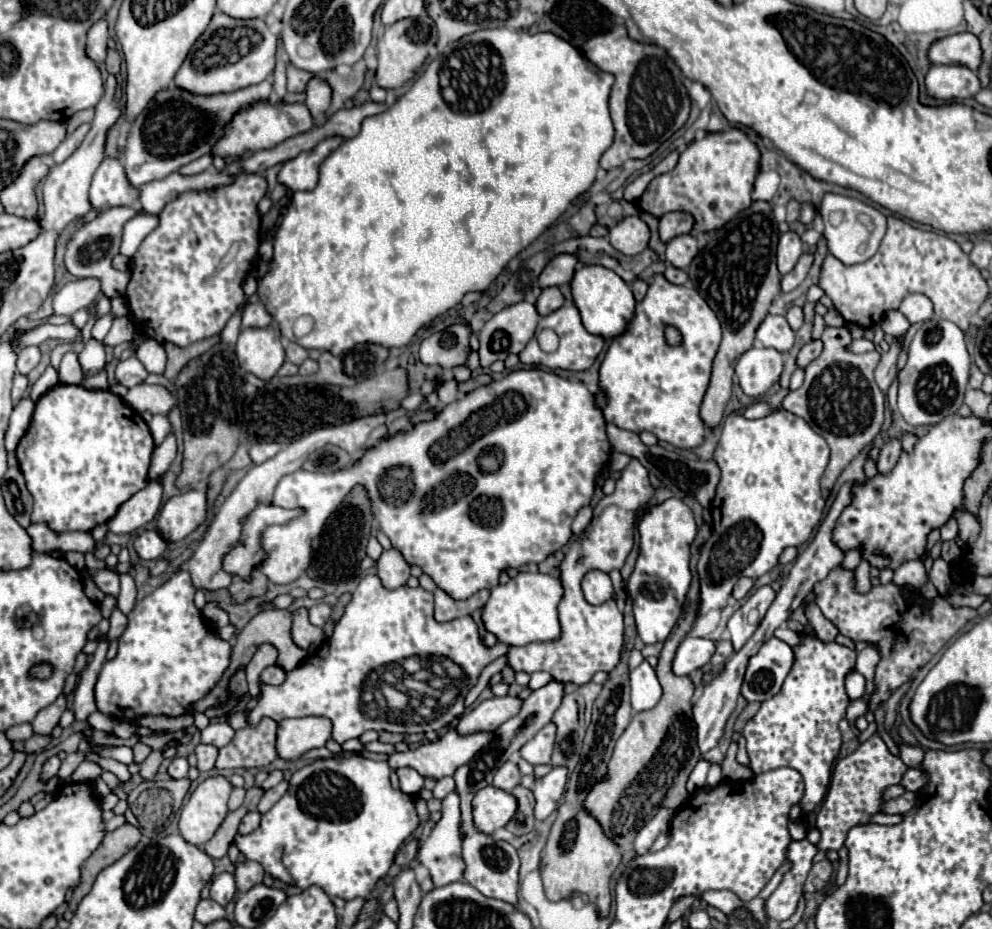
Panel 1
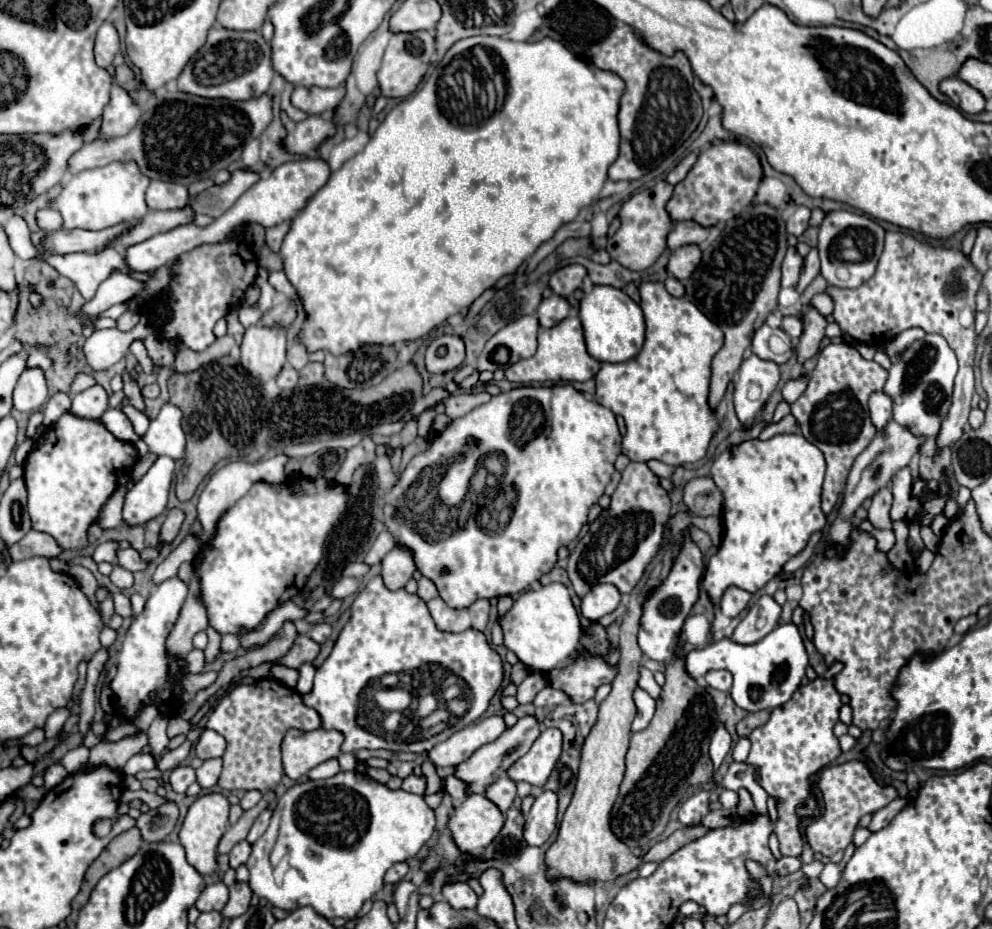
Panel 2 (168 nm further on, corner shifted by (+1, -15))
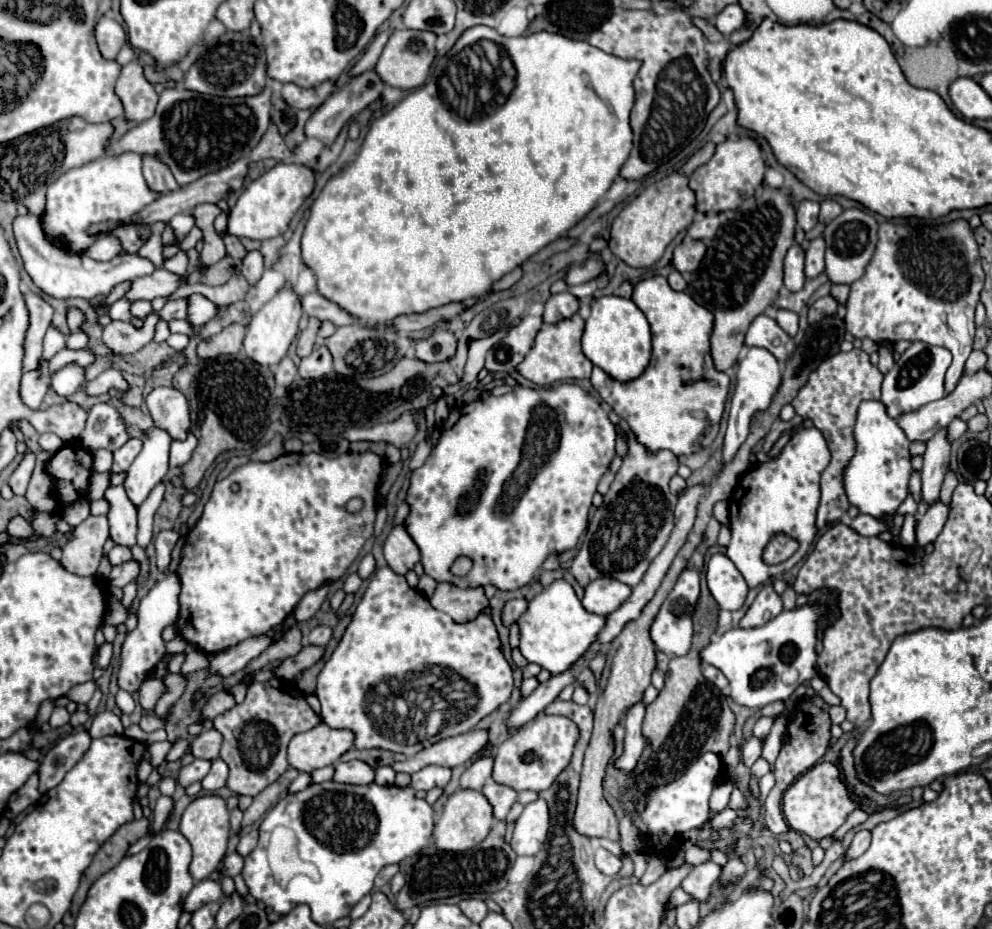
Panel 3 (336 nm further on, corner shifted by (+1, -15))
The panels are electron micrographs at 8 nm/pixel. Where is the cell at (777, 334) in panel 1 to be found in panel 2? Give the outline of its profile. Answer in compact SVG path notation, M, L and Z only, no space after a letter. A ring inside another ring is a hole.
M762 325L762 327L754 333L754 337L752 337L752 351L754 351L760 359L768 359L768 361L774 361L774 363L782 365L782 363L786 363L786 361L792 357L792 351L788 349L784 355L772 353L770 347L768 347L768 339L770 339L772 335L778 335L784 343L790 345L790 337L788 337L782 329L772 329L772 327L768 327L768 325Z

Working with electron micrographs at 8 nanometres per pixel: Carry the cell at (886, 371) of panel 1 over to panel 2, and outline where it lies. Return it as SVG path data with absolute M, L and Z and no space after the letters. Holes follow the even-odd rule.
M876 391L870 395L870 417L876 429L884 429L886 421L892 417L892 399L884 395L884 391Z

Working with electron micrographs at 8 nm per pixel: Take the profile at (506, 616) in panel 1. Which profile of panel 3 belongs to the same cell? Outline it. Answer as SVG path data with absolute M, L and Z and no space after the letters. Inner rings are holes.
M558 579L548 587L544 587L544 591L530 601L528 611L518 619L520 651L528 661L538 663L552 675L564 673L570 665L574 665L578 659L584 657L584 653L590 649L592 643L596 643L600 631L606 625L606 619L608 617L604 615L584 611L572 585L564 579Z

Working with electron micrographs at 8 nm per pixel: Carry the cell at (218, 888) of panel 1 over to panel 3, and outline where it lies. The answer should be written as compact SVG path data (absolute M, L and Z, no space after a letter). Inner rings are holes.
M204 879L204 881L198 881L194 885L194 889L188 893L188 897L184 899L184 911L194 913L202 905L212 903L212 901L220 901L220 899L222 899L220 883L216 883L212 879Z

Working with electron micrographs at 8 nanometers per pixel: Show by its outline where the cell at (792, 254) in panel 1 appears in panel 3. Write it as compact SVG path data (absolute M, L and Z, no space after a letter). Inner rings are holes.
M794 243L790 247L790 251L786 253L784 259L784 278L783 284L790 291L800 291L806 283L806 275L804 275L804 249Z

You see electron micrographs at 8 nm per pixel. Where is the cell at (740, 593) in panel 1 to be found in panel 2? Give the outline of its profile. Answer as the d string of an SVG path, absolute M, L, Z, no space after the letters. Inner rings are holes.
M730 587L730 589L726 589L726 593L722 595L720 611L722 611L726 617L736 617L740 611L746 609L748 601L750 601L750 593L748 593L748 591L738 589L738 587Z

